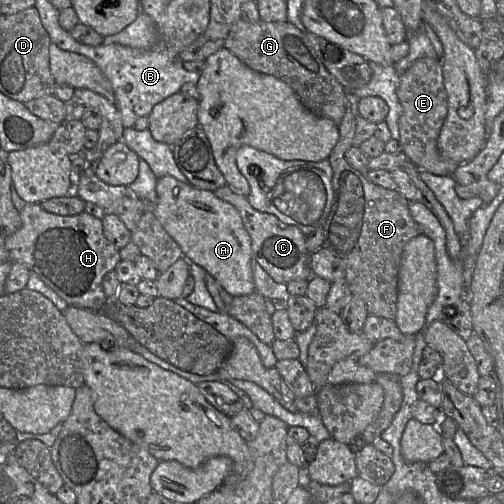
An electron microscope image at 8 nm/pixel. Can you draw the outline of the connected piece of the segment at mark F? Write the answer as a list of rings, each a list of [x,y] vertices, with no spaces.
[[[346,93],[345,114],[338,125],[339,139],[327,159],[333,170],[333,205],[324,225],[324,246],[330,248],[339,257],[352,294],[365,302],[368,313],[394,321],[397,313],[398,272],[401,255],[405,245],[414,237],[422,234],[422,230],[413,220],[408,209],[408,201],[402,194],[374,184],[345,159],[345,153],[353,146],[356,131],[355,118],[359,115],[359,101],[360,98],[355,94]]]

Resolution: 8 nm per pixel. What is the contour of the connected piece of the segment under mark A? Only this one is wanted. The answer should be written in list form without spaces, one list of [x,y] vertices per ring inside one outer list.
[[[172,176],[157,180],[157,201],[152,209],[166,232],[176,241],[183,258],[202,267],[230,295],[248,295],[256,290],[252,271],[251,238],[239,211],[212,191],[201,190]]]

